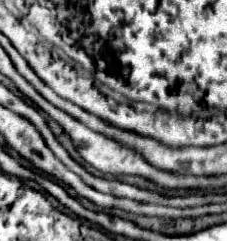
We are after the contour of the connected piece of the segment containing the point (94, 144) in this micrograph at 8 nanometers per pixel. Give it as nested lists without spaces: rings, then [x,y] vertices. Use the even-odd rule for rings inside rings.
[[[54,111],[52,113],[52,119],[56,119],[64,131],[72,137],[76,149],[80,151],[80,155],[92,165],[96,167],[98,171],[102,173],[108,173],[108,175],[120,175],[120,173],[126,173],[126,175],[148,175],[148,179],[152,179],[154,183],[160,183],[162,187],[168,187],[168,189],[200,189],[200,183],[202,183],[202,177],[178,177],[176,173],[168,173],[168,171],[158,171],[154,165],[150,165],[148,161],[142,159],[142,155],[136,151],[136,149],[130,149],[114,139],[108,139],[92,129],[88,129],[84,123],[76,121],[72,115],[64,113],[64,111]]]

